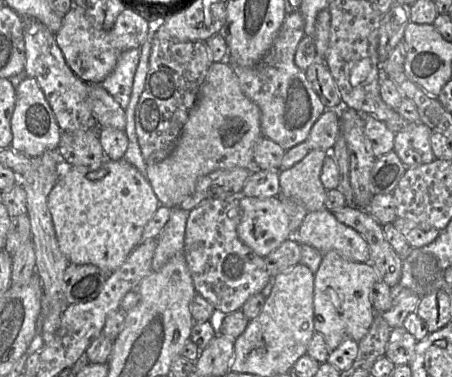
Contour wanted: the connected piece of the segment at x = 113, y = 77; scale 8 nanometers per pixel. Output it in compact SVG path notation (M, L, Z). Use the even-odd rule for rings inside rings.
M140 48L122 52L113 71L101 82L101 85L124 110L129 104L139 59Z

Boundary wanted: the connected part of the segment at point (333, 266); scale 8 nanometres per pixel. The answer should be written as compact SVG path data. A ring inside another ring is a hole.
M335 251L323 254L314 279L314 329L324 337L330 352L346 339L359 342L367 334L376 315L370 291L378 281L377 271L369 262L353 262Z

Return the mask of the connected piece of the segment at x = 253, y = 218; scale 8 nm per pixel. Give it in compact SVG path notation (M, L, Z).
M241 195L242 216L237 227L240 240L254 253L266 257L292 237L289 218L279 196Z

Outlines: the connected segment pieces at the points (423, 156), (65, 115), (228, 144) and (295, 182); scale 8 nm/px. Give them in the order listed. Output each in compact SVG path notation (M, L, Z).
M420 122L410 123L404 130L396 133L393 151L406 168L432 162L435 158L430 137L430 128Z
M22 16L25 43L24 72L27 77L36 79L45 98L52 108L62 132L98 129L98 124L90 108L87 83L71 70L59 48L55 34L42 22L30 16Z
M213 62L175 149L164 160L146 167L147 179L161 205L178 207L193 193L200 177L216 170L255 168L253 148L262 136L260 120L259 107L242 92L231 65L228 62Z
M311 150L299 163L279 171L281 195L301 203L308 212L325 208L327 190L320 174L329 152Z

